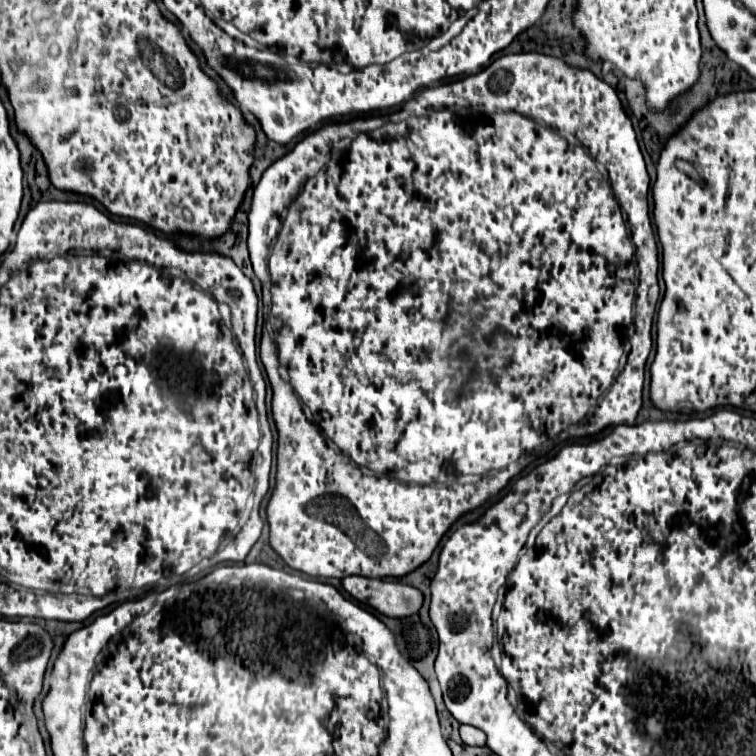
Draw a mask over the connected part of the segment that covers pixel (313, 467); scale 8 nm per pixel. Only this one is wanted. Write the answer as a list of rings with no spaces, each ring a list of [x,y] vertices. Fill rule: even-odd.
[[[509,54],[509,56],[501,56],[501,58],[497,58],[497,60],[495,60],[495,62],[493,62],[493,64],[489,64],[489,66],[487,66],[487,68],[485,68],[485,70],[481,70],[481,72],[477,72],[477,74],[473,74],[473,76],[465,76],[465,78],[461,78],[461,80],[455,80],[455,82],[449,82],[449,84],[441,84],[441,86],[437,86],[437,88],[425,88],[425,89],[422,89],[422,90],[420,90],[420,91],[418,91],[418,92],[417,92],[417,93],[416,93],[416,94],[415,94],[415,97],[413,97],[413,98],[412,98],[412,99],[410,99],[410,100],[409,100],[409,101],[408,101],[408,102],[406,102],[406,103],[405,103],[405,104],[404,104],[404,105],[403,105],[403,107],[402,107],[402,108],[401,108],[401,109],[400,109],[400,110],[398,110],[398,111],[396,111],[396,112],[393,112],[393,113],[391,113],[391,114],[393,114],[393,116],[389,116],[389,118],[387,118],[387,122],[381,122],[381,126],[379,126],[379,118],[357,118],[357,120],[353,120],[353,122],[333,122],[333,124],[325,124],[325,126],[323,126],[323,128],[319,128],[319,132],[313,132],[313,134],[309,134],[309,136],[305,136],[305,138],[303,138],[303,140],[301,140],[301,142],[299,142],[299,144],[297,144],[297,146],[295,146],[295,148],[293,148],[293,150],[291,150],[291,152],[289,152],[289,154],[285,154],[285,156],[283,156],[283,158],[279,158],[279,160],[277,160],[277,162],[273,162],[273,164],[271,164],[271,166],[269,166],[269,168],[267,168],[267,170],[265,170],[265,172],[263,172],[263,178],[261,178],[261,179],[260,179],[260,181],[259,181],[259,184],[257,184],[257,188],[255,188],[255,194],[253,194],[253,204],[251,204],[251,210],[249,210],[249,212],[248,212],[248,238],[247,238],[247,245],[248,245],[248,251],[249,251],[249,256],[250,256],[250,261],[251,261],[251,264],[252,264],[252,267],[253,267],[253,270],[255,270],[255,276],[257,276],[257,278],[259,278],[259,280],[261,280],[261,286],[263,286],[263,296],[269,296],[269,288],[271,288],[271,282],[273,282],[273,318],[269,318],[269,322],[271,322],[271,326],[273,326],[273,330],[275,330],[275,344],[277,344],[277,348],[275,348],[275,344],[273,344],[273,339],[272,339],[272,336],[271,336],[271,335],[266,335],[266,334],[263,334],[263,335],[262,335],[262,338],[261,338],[261,342],[260,342],[260,346],[259,346],[259,356],[260,356],[260,359],[261,359],[261,362],[263,362],[263,366],[265,366],[265,372],[267,372],[267,378],[269,378],[269,384],[271,384],[271,390],[273,390],[273,400],[271,400],[271,412],[273,412],[273,420],[275,420],[275,426],[277,426],[277,434],[279,434],[279,440],[277,440],[277,442],[279,442],[279,446],[277,446],[277,476],[275,476],[275,488],[273,488],[273,494],[271,494],[271,498],[269,498],[269,506],[267,506],[267,524],[269,524],[269,544],[271,544],[271,548],[273,548],[273,550],[275,550],[275,552],[277,552],[277,554],[279,554],[279,556],[281,556],[281,558],[283,558],[283,560],[285,560],[285,564],[287,564],[287,566],[289,566],[289,568],[293,568],[293,570],[299,570],[299,572],[305,572],[305,574],[309,574],[309,576],[315,576],[315,578],[345,578],[345,576],[365,576],[365,578],[387,578],[387,576],[393,576],[393,578],[399,578],[399,576],[405,576],[405,574],[409,574],[409,572],[413,572],[413,570],[415,570],[415,568],[419,568],[419,566],[421,566],[421,564],[425,564],[425,562],[427,562],[427,560],[429,560],[429,558],[431,558],[431,554],[433,554],[433,552],[435,552],[435,548],[437,548],[437,546],[439,546],[439,542],[441,542],[441,538],[443,538],[443,536],[445,536],[445,534],[447,534],[447,530],[449,530],[449,528],[451,528],[451,526],[453,526],[453,524],[455,524],[455,522],[457,522],[457,518],[459,518],[459,516],[463,516],[463,514],[467,514],[467,512],[471,512],[471,510],[475,510],[475,508],[479,508],[479,506],[483,506],[483,504],[485,504],[485,502],[487,502],[487,500],[491,500],[491,498],[493,498],[493,496],[495,496],[495,494],[499,494],[499,490],[503,490],[503,489],[504,489],[504,488],[505,488],[505,487],[506,487],[506,486],[507,486],[507,485],[508,485],[508,483],[509,483],[509,482],[510,482],[510,481],[511,481],[511,480],[512,480],[512,479],[513,479],[513,478],[514,478],[514,477],[515,477],[515,476],[516,476],[516,475],[518,475],[518,474],[519,474],[519,473],[520,473],[520,472],[521,472],[521,471],[522,471],[522,470],[523,470],[523,469],[524,469],[524,467],[525,467],[525,466],[526,466],[526,465],[528,465],[528,464],[530,464],[530,463],[531,463],[531,462],[532,462],[532,461],[533,461],[533,460],[534,460],[534,459],[535,459],[535,458],[536,458],[536,457],[537,457],[537,455],[538,455],[538,454],[540,454],[540,453],[542,453],[542,452],[543,452],[543,451],[545,451],[545,452],[546,452],[546,450],[547,450],[547,451],[548,451],[548,450],[549,450],[549,445],[550,445],[550,444],[552,444],[552,443],[550,443],[550,440],[551,440],[551,438],[555,438],[555,436],[559,436],[559,434],[561,434],[561,432],[563,432],[563,430],[565,430],[565,428],[569,428],[569,426],[573,426],[573,424],[579,424],[579,422],[583,422],[583,424],[581,424],[581,438],[583,438],[583,436],[593,436],[593,434],[599,434],[599,432],[601,432],[601,430],[605,430],[605,428],[607,428],[607,426],[619,426],[619,424],[635,424],[635,423],[636,423],[636,418],[637,418],[637,415],[638,415],[638,413],[639,413],[639,411],[640,411],[640,409],[641,409],[641,392],[643,392],[643,385],[644,385],[644,378],[645,378],[645,362],[647,362],[647,359],[648,359],[648,356],[649,356],[649,352],[651,352],[651,326],[653,326],[653,316],[655,316],[655,306],[657,306],[657,298],[659,298],[659,291],[660,291],[660,289],[659,289],[659,284],[657,284],[657,272],[659,272],[659,254],[658,254],[658,247],[657,247],[657,242],[655,242],[655,236],[653,236],[653,228],[651,228],[651,220],[649,220],[649,204],[647,204],[647,192],[649,192],[649,174],[647,174],[647,168],[645,168],[645,160],[643,160],[643,154],[641,154],[641,150],[639,150],[639,144],[637,144],[637,136],[635,136],[635,130],[633,130],[633,124],[631,124],[631,118],[629,118],[629,116],[627,116],[627,112],[625,112],[625,108],[623,108],[623,104],[621,104],[621,100],[619,100],[619,96],[617,96],[617,92],[615,92],[615,90],[613,90],[613,88],[611,88],[611,86],[609,86],[609,84],[607,84],[607,82],[603,82],[603,80],[599,80],[599,78],[597,78],[597,76],[595,76],[595,74],[593,74],[593,72],[589,72],[589,70],[581,70],[581,68],[573,68],[573,66],[569,66],[569,64],[565,64],[565,62],[561,62],[561,60],[559,60],[559,58],[545,58],[545,54]],[[559,132],[567,132],[567,134],[573,134],[573,136],[575,136],[575,138],[577,138],[577,140],[579,140],[579,142],[581,142],[581,144],[579,144],[579,146],[573,146],[573,144],[569,144],[569,142],[567,142],[567,138],[563,138],[563,136],[561,136],[561,134],[559,134]],[[595,162],[601,162],[601,164],[605,164],[605,168],[607,168],[607,172],[609,172],[609,180],[611,180],[611,178],[613,178],[613,180],[611,180],[611,184],[609,184],[609,180],[607,180],[607,178],[605,178],[605,176],[603,176],[603,174],[601,174],[601,172],[599,172],[599,170],[597,170],[597,166],[595,166]],[[621,210],[625,210],[625,212],[626,212],[626,214],[627,214],[627,221],[628,221],[628,224],[629,224],[629,230],[630,230],[630,233],[631,233],[631,234],[630,234],[630,237],[631,237],[631,238],[629,238],[629,234],[627,234],[627,226],[625,226],[625,220],[623,220],[623,216],[621,216]],[[273,238],[277,238],[277,244],[275,244],[275,246],[273,246],[273,254],[271,254],[271,258],[269,258],[269,244],[271,244],[271,242],[273,242]],[[633,254],[634,254],[634,258],[635,258],[635,262],[637,262],[637,268],[639,268],[639,282],[637,282],[637,274],[635,274],[635,266],[633,266]],[[631,324],[635,324],[635,334],[633,334],[633,336],[631,336],[631,340],[629,340],[629,342],[631,342],[631,352],[629,352],[629,356],[627,356],[627,364],[625,364],[625,368],[623,368],[623,372],[619,372],[619,374],[617,374],[617,364],[619,364],[619,358],[621,358],[621,356],[623,356],[623,340],[625,340],[625,330],[627,330],[627,328],[629,328],[629,326],[631,326]],[[279,362],[281,362],[281,364],[283,364],[283,366],[285,366],[285,368],[287,368],[287,372],[289,372],[289,384],[287,384],[287,382],[283,382],[283,380],[281,380],[281,376],[279,376]],[[299,400],[301,400],[301,402],[303,402],[303,404],[307,404],[307,408],[309,408],[309,410],[311,410],[311,414],[313,414],[313,422],[315,422],[315,424],[313,424],[313,422],[309,422],[309,420],[307,420],[307,418],[305,418],[305,414],[303,414],[303,410],[301,410],[301,402],[299,402]],[[361,466],[365,466],[365,468],[369,468],[369,470],[371,470],[371,472],[373,472],[373,474],[363,474],[363,470],[361,470]],[[489,470],[497,470],[497,473],[496,473],[496,474],[495,474],[495,475],[486,475],[486,476],[483,476],[483,477],[482,477],[482,478],[481,478],[481,484],[469,484],[469,486],[461,486],[461,484],[460,484],[460,483],[459,483],[459,482],[457,482],[457,478],[459,478],[459,476],[481,476],[481,474],[487,474],[487,472],[489,472]]]

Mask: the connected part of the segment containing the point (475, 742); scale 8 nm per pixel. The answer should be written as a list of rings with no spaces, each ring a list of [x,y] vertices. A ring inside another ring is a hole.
[[[461,726],[461,740],[469,746],[485,746],[487,738],[481,730],[477,730],[475,726]]]

